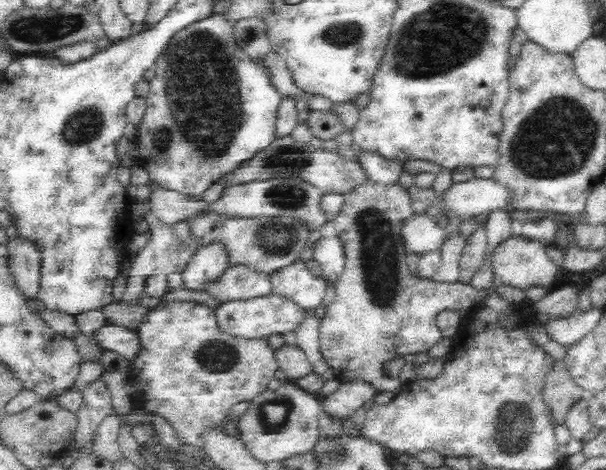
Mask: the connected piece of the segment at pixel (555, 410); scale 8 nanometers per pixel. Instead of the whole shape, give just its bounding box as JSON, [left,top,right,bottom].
[540,360,588,425]

